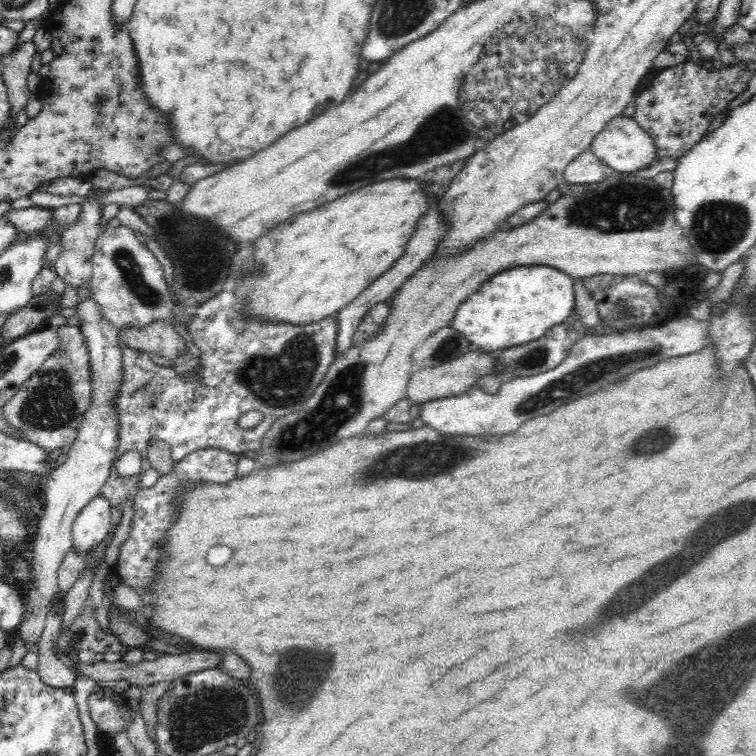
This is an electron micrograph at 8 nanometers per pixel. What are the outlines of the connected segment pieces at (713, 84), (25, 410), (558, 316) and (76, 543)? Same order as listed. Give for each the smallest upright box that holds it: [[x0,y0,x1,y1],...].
[[632,60,754,162],[1,325,90,454],[448,265,575,354],[71,494,112,556]]

